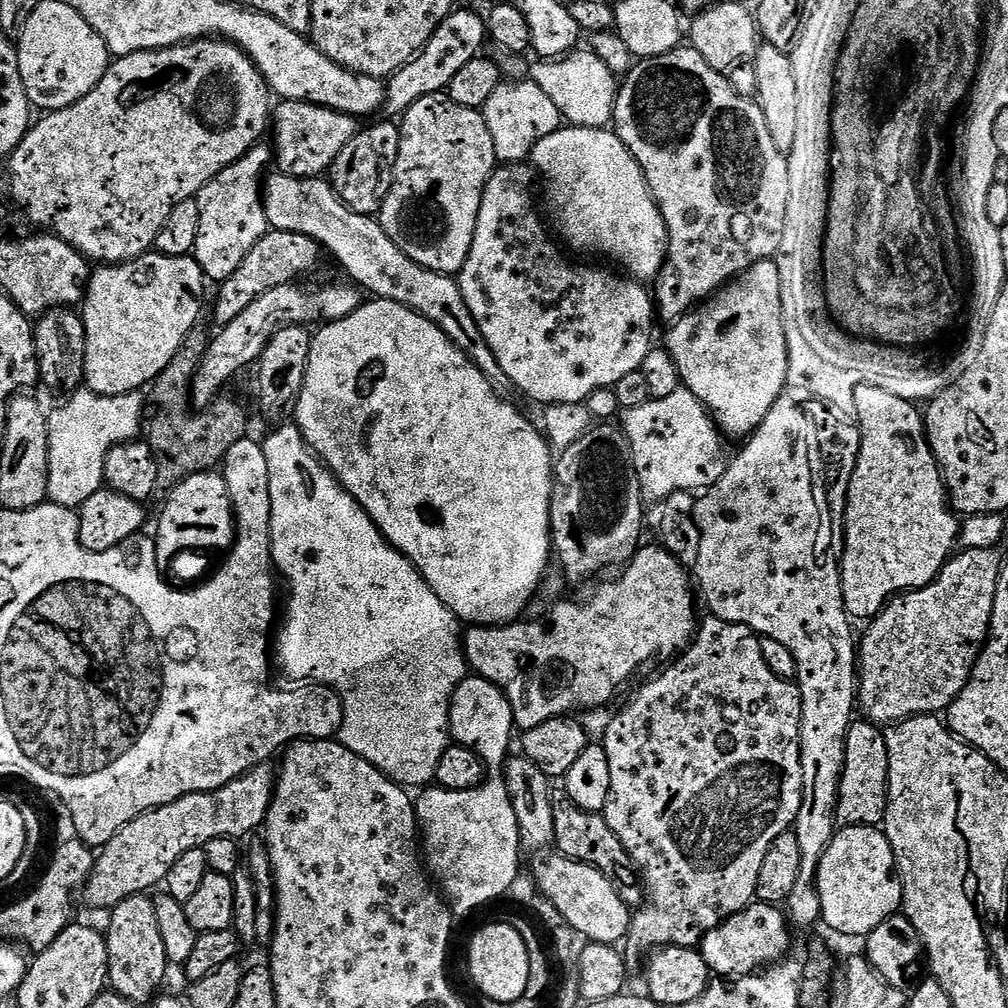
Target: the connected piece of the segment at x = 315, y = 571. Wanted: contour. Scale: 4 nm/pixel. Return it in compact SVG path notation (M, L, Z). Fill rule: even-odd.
M284 422L279 425L268 437L263 437L262 440L264 446L264 459L266 460L266 470L268 471L269 478L269 492L270 492L270 526L272 527L272 563L275 571L282 577L282 584L288 587L288 601L283 601L282 604L282 619L278 624L278 631L274 636L274 652L280 655L280 664L284 667L284 672L288 676L293 676L293 681L296 682L315 682L318 684L327 684L329 688L335 688L340 694L340 701L344 703L344 717L342 718L342 726L338 733L339 743L343 744L345 748L348 748L354 754L358 754L362 758L366 758L366 762L370 762L375 768L379 768L385 776L392 777L397 784L403 786L405 789L413 790L412 788L420 788L423 784L432 784L436 779L436 767L438 762L442 758L442 754L447 750L450 743L450 705L452 697L456 694L456 688L460 684L461 680L465 679L469 675L470 669L468 666L468 660L464 657L464 646L462 643L462 624L457 620L456 615L450 611L448 607L442 602L442 598L438 598L438 594L434 594L434 590L430 590L430 586L422 578L422 574L415 568L415 566L408 561L408 559L397 550L392 543L385 538L380 532L378 526L373 522L368 511L363 508L358 501L352 497L351 493L347 491L337 480L336 475L332 473L331 468L316 455L315 452L309 448L306 441L304 441L304 435L300 433L300 429L296 427L295 423Z

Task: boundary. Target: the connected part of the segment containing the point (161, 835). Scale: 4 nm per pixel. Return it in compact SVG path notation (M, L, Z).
M267 763L257 764L249 771L230 780L224 787L218 787L208 792L191 792L188 795L180 796L174 802L163 804L157 808L151 808L149 812L138 814L122 830L110 838L99 855L96 856L96 865L92 868L92 874L86 881L86 893L88 900L96 908L111 910L118 902L125 900L127 896L136 896L147 893L156 883L167 881L170 866L177 858L188 849L197 847L213 837L227 836L240 840L242 836L251 835L252 830L256 831L263 825L268 814L269 804L272 801L272 794L275 791L275 769L267 768Z

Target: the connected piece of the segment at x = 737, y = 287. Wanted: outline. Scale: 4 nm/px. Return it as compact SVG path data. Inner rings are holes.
M769 258L760 260L757 264L752 264L745 272L727 281L711 299L701 303L695 311L685 312L683 316L679 316L676 320L671 321L669 328L672 329L664 336L664 341L662 341L663 347L667 349L667 352L673 358L673 362L676 363L677 372L680 375L683 387L693 392L703 402L704 407L712 413L716 421L716 426L720 429L721 433L728 435L729 432L732 436L744 438L755 432L756 427L766 418L766 414L770 414L770 406L774 406L774 402L785 395L786 385L788 384L787 342L786 334L783 333L783 310L780 308L779 268L776 265L775 259Z

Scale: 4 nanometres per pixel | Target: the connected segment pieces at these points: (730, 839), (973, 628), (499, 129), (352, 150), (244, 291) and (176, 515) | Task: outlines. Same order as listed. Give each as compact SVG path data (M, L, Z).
M708 618L705 624L703 621L699 625L688 647L683 649L682 654L677 655L672 662L673 664L661 676L656 676L649 684L642 685L629 698L628 705L609 722L608 729L602 737L606 758L610 758L610 794L606 794L606 806L602 815L610 830L614 830L614 834L620 839L620 848L628 851L632 855L633 862L640 867L640 876L645 884L644 892L648 895L648 901L640 909L632 912L632 920L628 923L628 934L622 944L625 966L632 974L641 971L642 961L649 950L663 946L696 948L701 936L720 924L727 916L740 912L757 899L758 874L762 870L762 858L766 858L770 833L777 827L776 815L779 814L783 804L788 804L791 800L793 803L802 790L800 690L793 681L782 679L778 674L774 674L774 670L770 670L770 666L766 666L762 658L760 636L757 633L744 624Z
M965 547L960 551L941 568L931 584L909 591L903 598L893 599L879 616L871 617L864 637L859 637L858 704L861 709L864 707L863 715L869 721L887 726L908 716L943 713L972 677L972 665L988 639L988 628L992 625L992 607L1002 557L995 547Z
M528 78L524 80L512 84L500 83L482 107L487 129L494 138L497 161L501 163L523 161L531 151L533 143L541 140L546 134L556 132L562 124L560 111L552 99L537 83Z
M393 123L361 127L356 135L350 138L350 142L342 146L338 158L330 169L330 183L345 206L367 216L376 216L379 213L382 202L392 189L399 145L400 130Z
M275 230L265 232L264 237L250 250L250 254L242 258L242 266L238 266L238 270L234 270L234 274L230 274L230 278L219 285L220 297L216 300L217 325L223 326L238 318L238 314L242 314L242 310L246 310L246 306L250 306L250 302L254 302L254 298L266 290L299 281L299 276L319 262L320 255L320 243L306 234Z
M216 470L203 472L189 472L183 480L169 489L167 500L158 516L156 532L153 533L155 542L155 560L157 567L169 567L171 560L181 551L191 553L194 548L221 548L227 550L232 547L236 535L236 522L232 514L230 494L226 490L223 475Z

